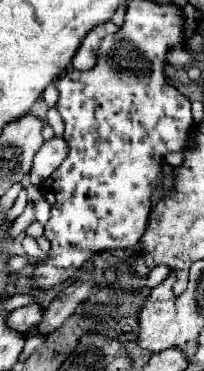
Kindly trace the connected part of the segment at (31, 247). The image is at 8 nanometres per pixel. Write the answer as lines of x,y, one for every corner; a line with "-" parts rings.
24,236
24,240
22,240
22,248
24,248
24,252
26,252
28,258
44,260
47,257
47,255
38,248
38,244
36,244
36,240
32,238
32,236

